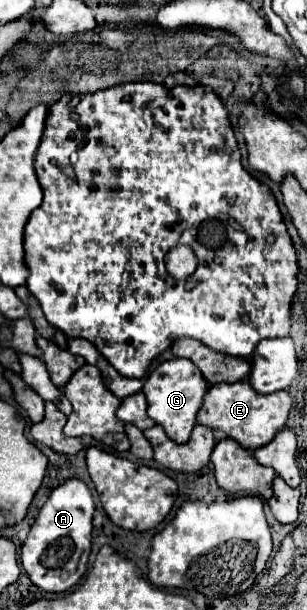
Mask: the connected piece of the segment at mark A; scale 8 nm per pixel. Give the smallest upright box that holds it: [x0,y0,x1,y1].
[21,479,95,593]

